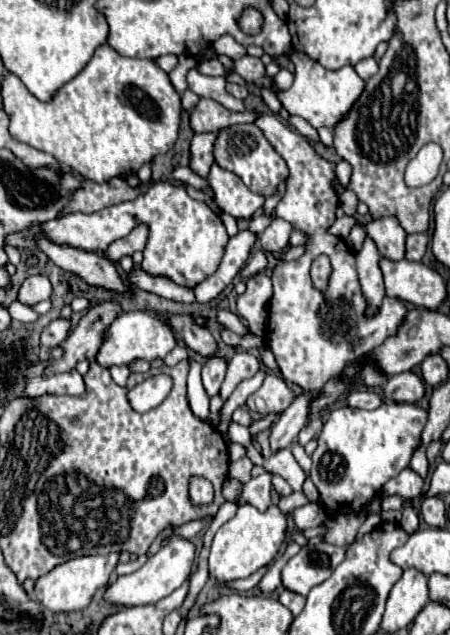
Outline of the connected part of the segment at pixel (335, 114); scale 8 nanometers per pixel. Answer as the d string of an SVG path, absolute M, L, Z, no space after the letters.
M292 51L289 56L295 66L294 85L290 89L278 93L282 107L290 115L298 115L298 117L306 119L312 127L322 127L322 125L334 127L352 109L354 101L364 91L364 81L350 65L346 65L338 71L328 71L304 53Z

